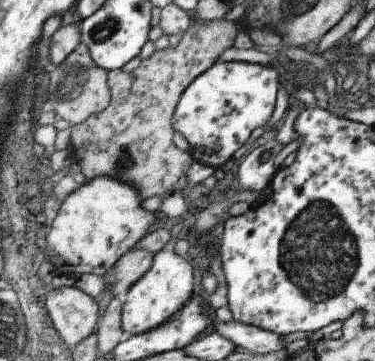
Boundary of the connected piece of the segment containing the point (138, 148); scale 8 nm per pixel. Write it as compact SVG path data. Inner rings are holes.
M201 21L191 24L179 43L154 51L133 71L115 69L107 72L110 103L106 109L87 117L82 123L70 126L69 157L77 161L83 174L83 183L98 177L119 179L135 187L142 200L159 196L165 191L181 189L187 185L187 169L192 158L173 145L171 117L183 91L219 59L219 55L232 47L238 31L235 22Z

